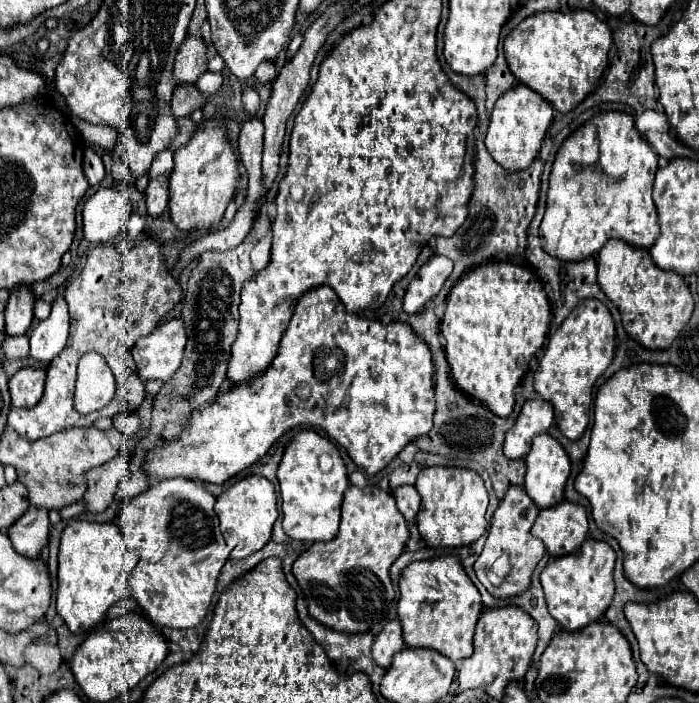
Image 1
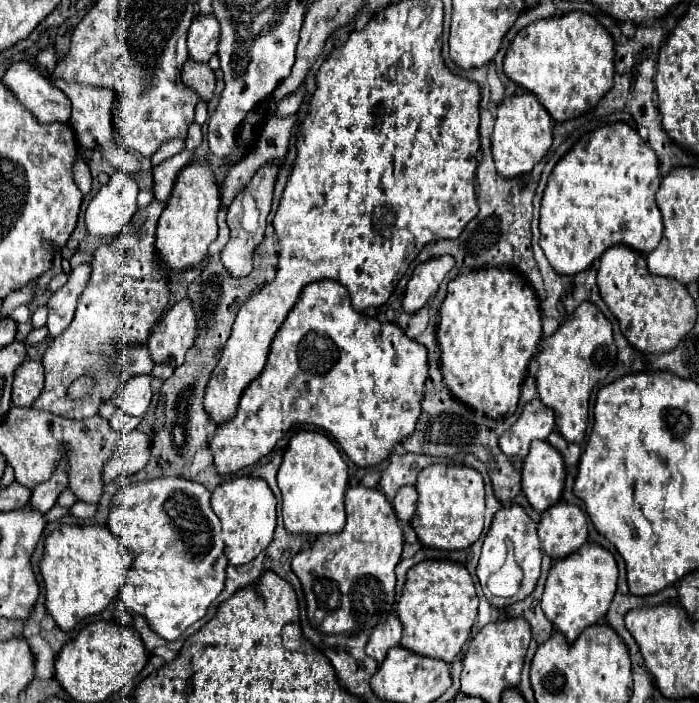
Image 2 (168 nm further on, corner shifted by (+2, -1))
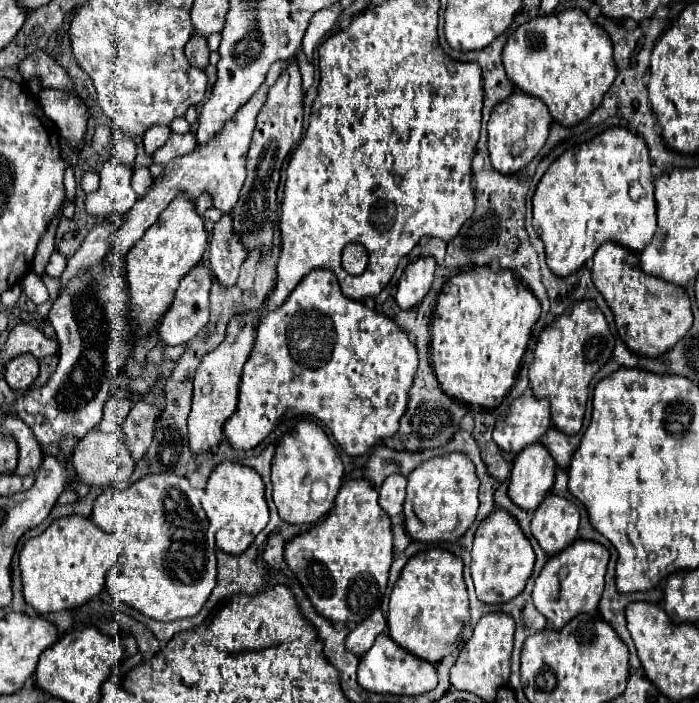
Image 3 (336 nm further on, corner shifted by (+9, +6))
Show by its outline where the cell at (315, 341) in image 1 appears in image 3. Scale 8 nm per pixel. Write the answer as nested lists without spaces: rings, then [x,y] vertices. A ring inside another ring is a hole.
[[[312,271],[290,293],[288,301],[268,313],[256,329],[256,343],[244,365],[238,407],[224,423],[224,439],[236,451],[254,449],[286,417],[312,415],[322,421],[350,457],[368,453],[378,441],[396,433],[400,417],[408,407],[408,391],[418,367],[416,345],[392,319],[380,315],[360,301],[346,299],[332,271]]]

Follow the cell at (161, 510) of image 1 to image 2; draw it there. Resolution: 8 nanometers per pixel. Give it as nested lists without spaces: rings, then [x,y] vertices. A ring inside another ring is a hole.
[[[171,476],[155,478],[143,484],[131,484],[123,488],[111,502],[107,526],[135,556],[131,572],[127,574],[127,580],[115,599],[121,599],[126,608],[141,614],[165,640],[177,640],[191,624],[201,620],[211,602],[223,590],[227,568],[227,558],[223,554],[225,544],[221,538],[219,518],[211,510],[209,498],[211,492],[203,484],[181,476]]]

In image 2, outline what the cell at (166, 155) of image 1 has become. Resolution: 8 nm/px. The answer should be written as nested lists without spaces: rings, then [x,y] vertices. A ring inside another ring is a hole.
[[[193,122],[189,126],[189,134],[185,138],[185,150],[191,150],[195,152],[197,146],[201,146],[201,140],[203,140],[203,134],[201,134],[201,126],[197,122]]]

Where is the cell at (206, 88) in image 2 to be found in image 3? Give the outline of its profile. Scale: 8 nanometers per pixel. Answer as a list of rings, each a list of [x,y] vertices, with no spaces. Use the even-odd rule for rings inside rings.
[[[194,35],[194,37],[188,41],[188,45],[186,45],[186,57],[188,57],[188,61],[190,61],[194,67],[204,69],[204,67],[208,65],[208,55],[210,55],[210,51],[208,51],[208,47],[206,47],[206,39]]]

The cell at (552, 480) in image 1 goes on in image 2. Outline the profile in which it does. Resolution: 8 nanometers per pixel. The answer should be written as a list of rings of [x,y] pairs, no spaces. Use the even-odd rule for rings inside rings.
[[[547,442],[531,444],[531,452],[523,462],[523,494],[533,510],[545,512],[561,500],[565,484],[565,464],[559,452]]]

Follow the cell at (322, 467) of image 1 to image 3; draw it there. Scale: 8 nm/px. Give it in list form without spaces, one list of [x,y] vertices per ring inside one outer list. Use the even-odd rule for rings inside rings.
[[[300,421],[282,437],[272,459],[274,503],[280,517],[290,525],[320,521],[334,507],[334,497],[342,485],[342,477],[344,467],[328,435],[314,421]]]

